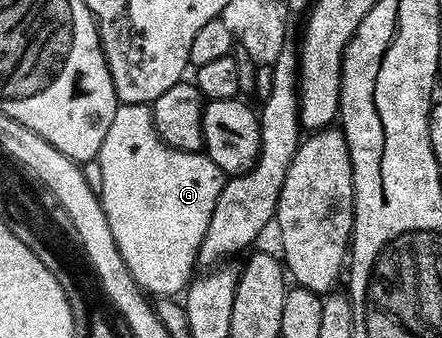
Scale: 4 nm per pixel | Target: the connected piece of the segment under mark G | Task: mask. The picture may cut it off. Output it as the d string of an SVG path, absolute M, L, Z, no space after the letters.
M119 104L116 116L112 116L112 125L108 127L108 136L104 136L104 144L100 144L98 177L103 182L101 192L102 207L108 216L108 224L112 227L112 236L116 236L116 248L120 248L120 256L124 256L124 264L138 281L138 285L150 296L178 296L185 291L192 281L198 261L198 249L204 240L204 232L208 232L208 220L212 220L212 208L216 208L216 196L220 196L224 175L215 162L204 152L193 150L177 150L166 143L156 132L154 121L150 115L150 106L140 104Z

